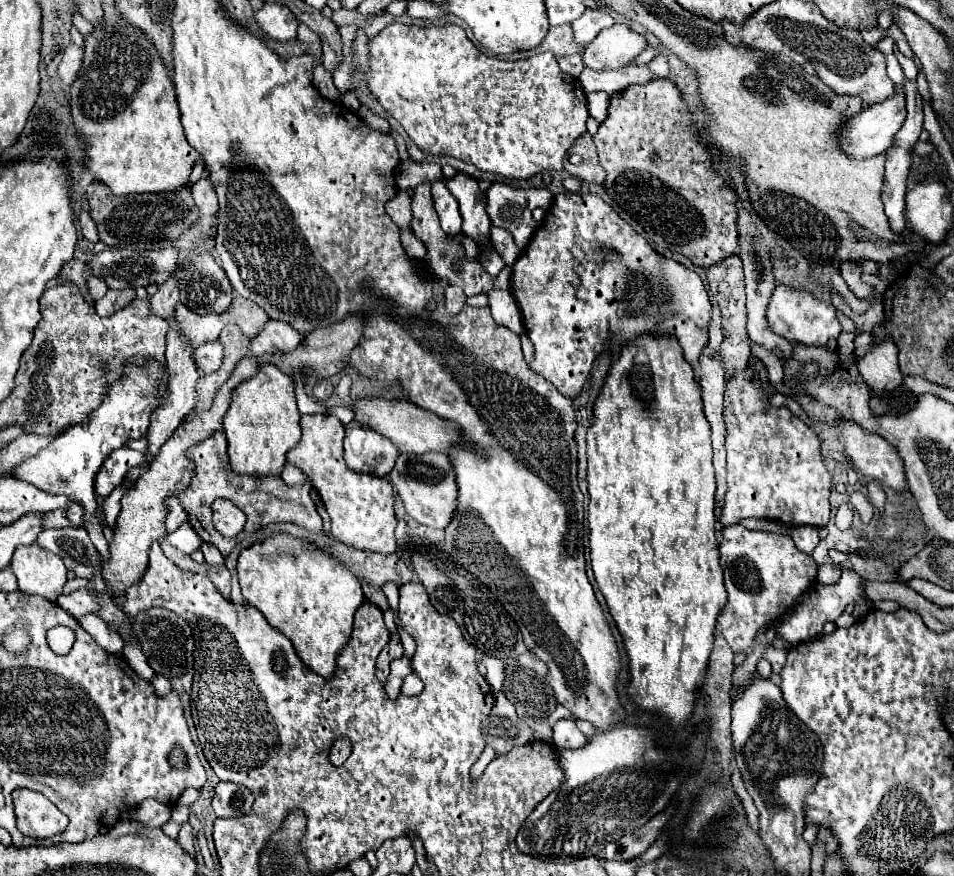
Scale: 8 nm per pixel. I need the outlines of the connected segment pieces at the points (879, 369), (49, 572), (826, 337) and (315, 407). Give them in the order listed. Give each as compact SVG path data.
M884 337L880 343L872 343L870 351L858 361L858 371L876 393L884 389L896 389L902 385L904 375L898 369L898 349L890 337Z
M40 545L18 547L12 557L12 571L18 579L20 591L28 595L40 595L48 601L56 601L62 595L66 583L66 567L54 553L40 549Z
M778 285L774 289L766 309L766 317L768 317L768 327L774 333L782 335L788 341L798 341L804 345L826 345L830 341L830 333L832 333L832 339L836 339L842 331L836 319L836 309L832 305L826 305L814 299L808 291L794 291L784 285Z
M296 387L296 399L298 399L298 411L300 411L302 415L310 415L310 413L324 413L324 411L326 411L326 407L322 407L316 399L308 397L308 395L304 393L304 389L302 389L302 387Z

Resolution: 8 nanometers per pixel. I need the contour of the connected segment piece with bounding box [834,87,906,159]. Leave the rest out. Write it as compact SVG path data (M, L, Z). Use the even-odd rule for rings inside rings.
M896 87L896 95L882 101L882 103L876 103L876 105L870 105L866 109L862 109L860 113L848 117L844 121L844 125L836 131L836 143L840 145L840 149L850 155L850 157L856 157L856 159L868 159L868 157L876 157L876 155L882 155L894 135L898 133L898 129L902 127L906 119L906 109L904 109L904 93L900 87Z

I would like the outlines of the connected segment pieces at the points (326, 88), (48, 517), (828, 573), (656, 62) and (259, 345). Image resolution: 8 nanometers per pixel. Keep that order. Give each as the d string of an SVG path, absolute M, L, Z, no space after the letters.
M322 64L314 68L313 84L326 99L340 101L340 91L334 85L331 73L326 71Z
M48 511L42 515L42 529L58 529L58 527L72 527L72 521L68 521L66 511Z
M828 563L828 565L820 565L816 579L818 579L822 585L832 585L832 581L838 581L838 579L840 579L840 567L830 565L830 563Z
M658 55L654 57L650 63L648 63L648 69L652 69L652 75L656 79L666 79L668 77L668 61L664 55Z
M268 321L268 325L264 325L264 331L258 333L252 343L250 343L250 351L252 355L264 355L264 353L290 353L294 351L300 343L304 341L304 335L294 331L290 325L286 325L284 321Z

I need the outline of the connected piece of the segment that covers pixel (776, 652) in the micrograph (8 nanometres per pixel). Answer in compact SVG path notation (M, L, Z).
M766 647L762 657L772 663L772 669L774 669L776 673L780 673L782 667L784 667L784 661L786 661L786 651L780 651L780 649L774 649L774 647Z

